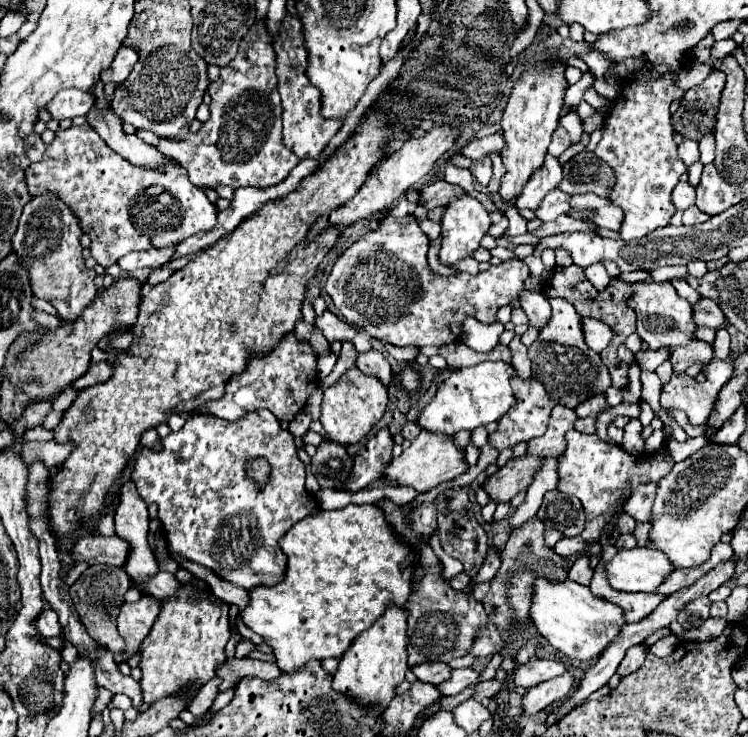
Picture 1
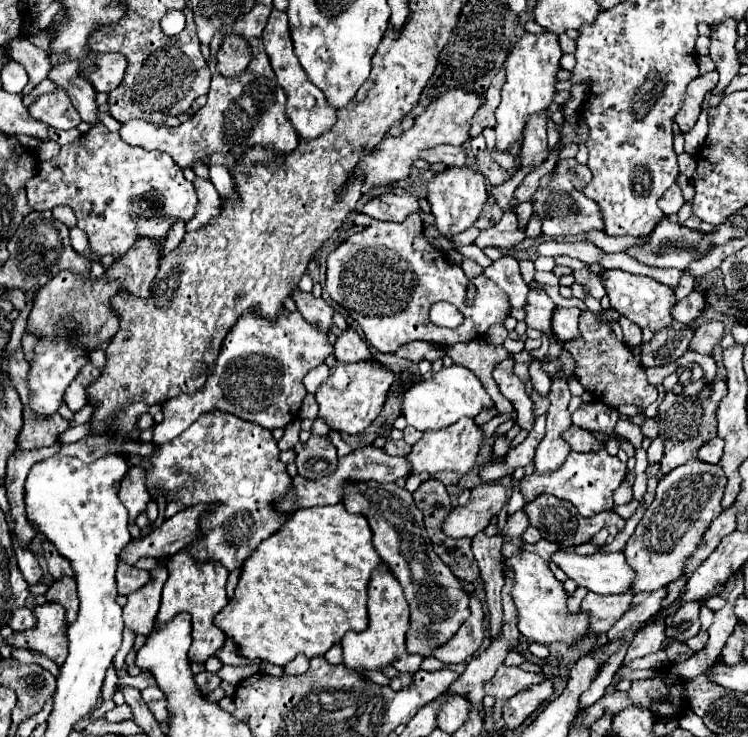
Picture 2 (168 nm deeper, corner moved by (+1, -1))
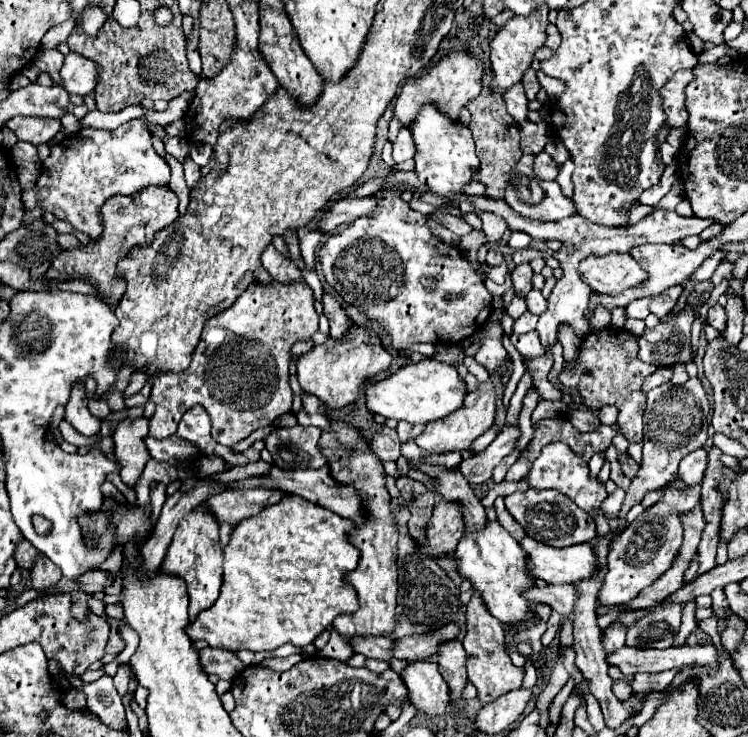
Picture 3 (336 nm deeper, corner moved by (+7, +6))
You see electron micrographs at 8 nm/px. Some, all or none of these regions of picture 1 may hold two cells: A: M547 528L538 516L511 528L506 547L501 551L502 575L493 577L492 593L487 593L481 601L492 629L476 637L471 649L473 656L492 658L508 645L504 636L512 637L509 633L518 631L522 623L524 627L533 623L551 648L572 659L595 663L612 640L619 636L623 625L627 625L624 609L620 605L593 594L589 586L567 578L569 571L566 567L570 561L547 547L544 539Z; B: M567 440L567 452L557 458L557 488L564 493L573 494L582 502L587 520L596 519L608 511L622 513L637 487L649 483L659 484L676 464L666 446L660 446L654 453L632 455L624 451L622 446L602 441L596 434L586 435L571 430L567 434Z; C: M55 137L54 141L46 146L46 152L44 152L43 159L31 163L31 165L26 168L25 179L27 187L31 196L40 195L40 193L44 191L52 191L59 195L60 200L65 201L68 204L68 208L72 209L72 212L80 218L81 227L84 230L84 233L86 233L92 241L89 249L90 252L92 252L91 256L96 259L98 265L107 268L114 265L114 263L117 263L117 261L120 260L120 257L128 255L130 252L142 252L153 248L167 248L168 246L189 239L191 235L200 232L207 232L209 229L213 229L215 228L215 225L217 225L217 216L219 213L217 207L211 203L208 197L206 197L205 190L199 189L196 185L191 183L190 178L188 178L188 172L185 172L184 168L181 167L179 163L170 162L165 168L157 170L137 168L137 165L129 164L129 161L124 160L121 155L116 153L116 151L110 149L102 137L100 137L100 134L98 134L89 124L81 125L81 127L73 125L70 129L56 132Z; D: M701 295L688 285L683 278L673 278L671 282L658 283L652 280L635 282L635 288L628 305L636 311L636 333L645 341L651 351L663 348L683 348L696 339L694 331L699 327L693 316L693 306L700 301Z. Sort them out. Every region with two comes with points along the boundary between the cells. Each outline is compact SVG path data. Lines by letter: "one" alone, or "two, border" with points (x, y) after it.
A: two, border (566, 577), (561, 582), (550, 582), (545, 578), (535, 582), (529, 606), (533, 622)
B: one
C: one
D: two, border (671, 281), (675, 290), (692, 306)

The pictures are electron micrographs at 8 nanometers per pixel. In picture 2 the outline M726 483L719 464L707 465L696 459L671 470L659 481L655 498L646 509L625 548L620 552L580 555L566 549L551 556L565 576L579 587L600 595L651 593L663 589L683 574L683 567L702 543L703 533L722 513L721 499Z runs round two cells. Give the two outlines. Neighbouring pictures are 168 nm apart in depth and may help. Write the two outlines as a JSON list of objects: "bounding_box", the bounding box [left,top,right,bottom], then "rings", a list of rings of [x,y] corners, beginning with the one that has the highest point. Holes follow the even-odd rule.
[{"bounding_box":[620,459,726,594],"rings":[[[698,459],[674,468],[659,481],[653,502],[627,540],[625,548],[620,551],[635,571],[630,594],[663,589],[682,576],[685,563],[702,543],[703,533],[722,513],[725,483],[726,478],[719,464],[707,465]]]},{"bounding_box":[551,549,635,595],"rings":[[[560,549],[551,556],[551,562],[563,570],[567,578],[575,581],[578,587],[587,588],[588,592],[600,595],[630,592],[635,578],[635,571],[627,564],[622,552],[595,552],[595,554],[580,555]]]}]

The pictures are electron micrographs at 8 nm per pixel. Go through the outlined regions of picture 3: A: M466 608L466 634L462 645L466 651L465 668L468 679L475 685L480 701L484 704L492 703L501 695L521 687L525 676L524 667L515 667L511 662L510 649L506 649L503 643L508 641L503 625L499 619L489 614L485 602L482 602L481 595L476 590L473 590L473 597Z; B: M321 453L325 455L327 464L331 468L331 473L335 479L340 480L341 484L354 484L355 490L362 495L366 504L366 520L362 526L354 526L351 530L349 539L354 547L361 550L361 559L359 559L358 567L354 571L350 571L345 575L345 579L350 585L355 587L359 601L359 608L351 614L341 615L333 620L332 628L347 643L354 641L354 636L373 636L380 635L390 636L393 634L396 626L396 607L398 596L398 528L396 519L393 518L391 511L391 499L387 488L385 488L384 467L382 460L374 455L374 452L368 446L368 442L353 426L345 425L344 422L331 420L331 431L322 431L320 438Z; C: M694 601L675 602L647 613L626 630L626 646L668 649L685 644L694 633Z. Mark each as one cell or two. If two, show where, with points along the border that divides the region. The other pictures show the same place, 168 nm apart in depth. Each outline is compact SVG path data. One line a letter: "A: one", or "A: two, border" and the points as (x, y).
A: one
B: one
C: two, border (682, 604), (680, 626), (673, 639), (673, 645)

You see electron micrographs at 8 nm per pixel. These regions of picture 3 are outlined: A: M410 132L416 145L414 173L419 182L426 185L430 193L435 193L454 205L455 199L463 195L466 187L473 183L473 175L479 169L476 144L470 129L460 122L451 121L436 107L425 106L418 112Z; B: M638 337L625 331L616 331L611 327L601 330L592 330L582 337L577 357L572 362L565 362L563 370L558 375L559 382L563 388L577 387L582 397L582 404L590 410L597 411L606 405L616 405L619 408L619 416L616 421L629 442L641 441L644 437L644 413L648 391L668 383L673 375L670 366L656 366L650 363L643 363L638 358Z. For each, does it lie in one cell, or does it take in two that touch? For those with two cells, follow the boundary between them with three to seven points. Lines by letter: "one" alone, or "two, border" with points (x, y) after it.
A: one
B: two, border (658, 366), (641, 384), (641, 389), (645, 393)

